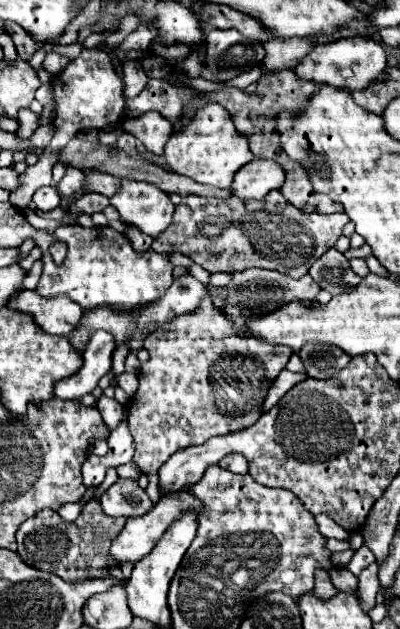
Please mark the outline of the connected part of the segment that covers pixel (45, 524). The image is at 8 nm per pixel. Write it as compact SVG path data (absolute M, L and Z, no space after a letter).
M42 510L30 520L26 520L18 532L18 556L22 562L32 566L42 566L48 572L54 572L62 580L82 580L86 576L90 578L102 578L110 574L110 568L114 568L118 562L110 556L110 544L112 540L122 532L126 524L126 518L112 518L104 512L90 512L82 510L82 514L74 522L66 522L58 512Z

